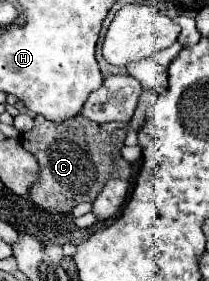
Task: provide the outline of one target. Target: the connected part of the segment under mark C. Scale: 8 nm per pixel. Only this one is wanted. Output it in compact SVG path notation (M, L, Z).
M36 116L34 118L34 128L30 132L22 134L22 146L32 152L38 158L40 164L40 176L42 182L36 184L30 190L30 200L50 212L50 214L58 214L58 212L70 212L76 204L80 202L94 202L94 198L100 194L100 190L104 188L104 184L110 178L130 178L130 164L122 158L120 150L124 146L124 138L126 138L126 130L116 130L116 132L102 132L98 128L96 122L90 120L82 120L82 118L72 118L66 124L56 124L46 120L44 116Z

